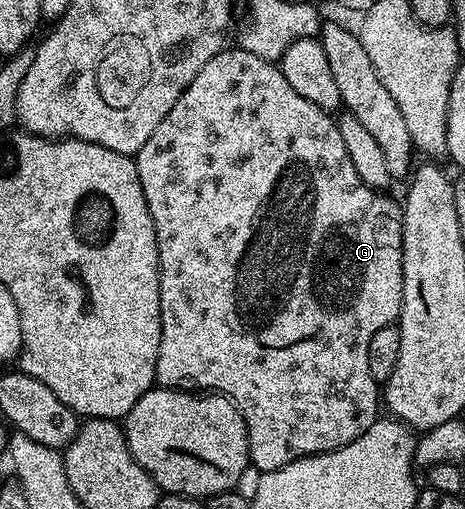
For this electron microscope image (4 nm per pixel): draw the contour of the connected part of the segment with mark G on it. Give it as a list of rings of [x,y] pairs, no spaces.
[[[225,48],[215,54],[190,80],[186,92],[178,96],[178,104],[166,112],[166,120],[154,128],[150,140],[142,144],[140,151],[134,156],[138,168],[138,180],[142,180],[142,192],[146,196],[146,208],[150,208],[150,216],[154,220],[154,232],[158,244],[158,264],[160,265],[160,319],[162,320],[162,340],[158,344],[158,364],[156,365],[156,382],[164,388],[184,388],[193,382],[193,387],[204,392],[215,392],[229,399],[237,412],[244,418],[244,425],[248,427],[248,460],[257,470],[277,470],[299,458],[309,458],[315,454],[325,454],[331,450],[342,448],[360,437],[378,421],[376,402],[378,406],[378,384],[374,376],[370,376],[370,360],[366,352],[370,352],[370,338],[380,328],[393,325],[399,319],[402,308],[402,252],[400,251],[400,216],[397,207],[392,207],[377,191],[370,189],[354,172],[354,164],[350,160],[350,152],[346,152],[346,144],[342,144],[342,132],[337,121],[329,111],[323,110],[316,104],[306,100],[294,92],[286,76],[283,75],[279,65],[268,62],[266,59],[252,55],[251,52],[241,48]]]

